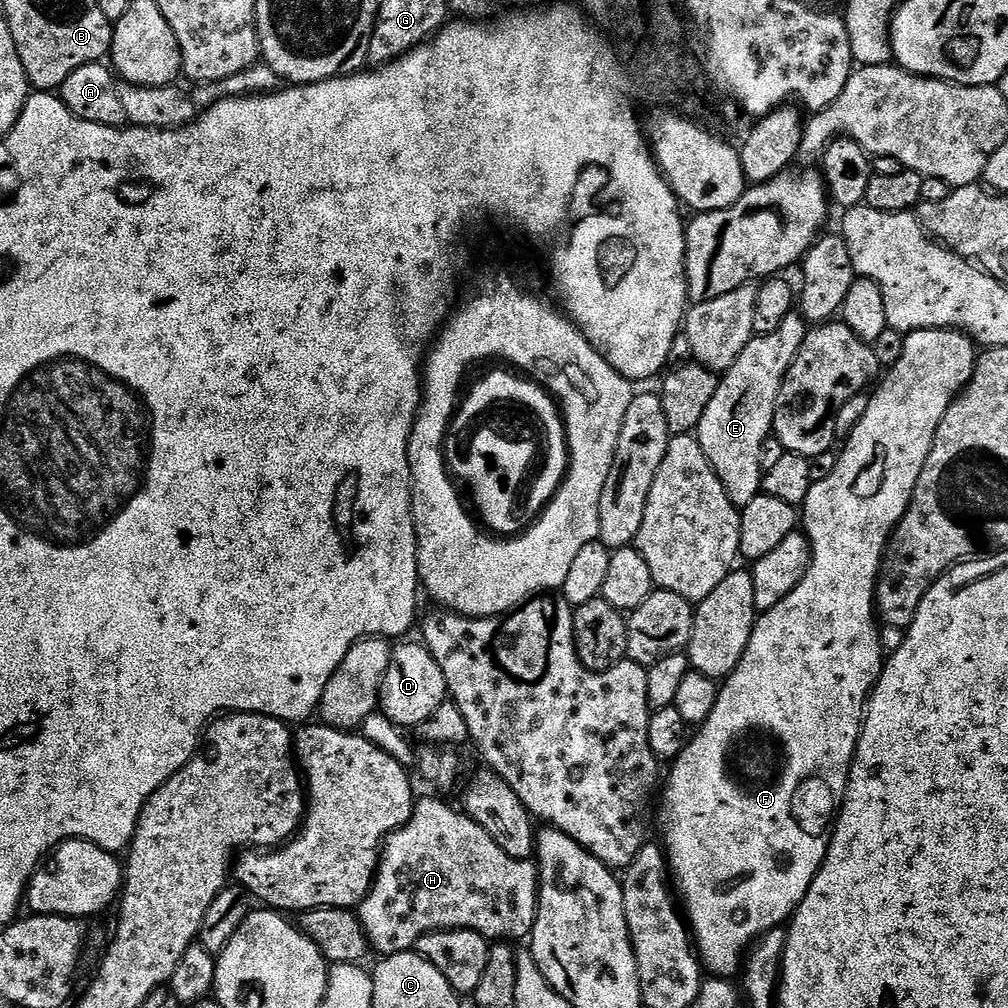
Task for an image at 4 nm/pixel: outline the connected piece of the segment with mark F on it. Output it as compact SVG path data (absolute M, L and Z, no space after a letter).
M935 328L905 335L902 358L898 358L898 362L887 369L888 377L880 385L879 383L875 385L876 393L868 396L866 414L862 414L862 418L856 423L847 440L843 441L841 448L844 449L839 449L834 470L826 478L813 482L806 494L802 505L802 531L812 547L812 561L802 582L798 582L794 591L786 594L786 598L782 598L778 606L774 606L769 612L757 615L748 649L742 654L736 669L719 685L720 693L714 702L714 710L710 710L710 718L706 718L706 722L695 729L696 737L694 732L691 739L685 743L678 759L671 761L672 773L668 776L668 785L665 788L663 785L664 801L660 804L660 832L664 835L662 847L667 855L671 883L678 893L679 903L690 925L695 951L703 967L708 972L712 971L709 973L713 977L735 977L735 972L737 975L741 971L742 961L752 945L761 936L791 921L796 915L797 906L806 898L818 870L824 864L834 821L840 805L844 803L844 791L852 769L852 757L856 755L856 747L860 741L860 726L866 705L872 689L876 687L876 680L880 676L882 667L880 628L877 613L874 611L876 577L880 575L880 562L884 559L884 549L888 547L892 531L896 529L910 506L916 483L932 449L934 434L952 401L960 395L964 385L972 381L972 372L976 369L977 359L977 345L966 332L954 328Z

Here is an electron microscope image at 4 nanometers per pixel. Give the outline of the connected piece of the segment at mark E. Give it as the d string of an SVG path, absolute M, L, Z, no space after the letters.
M793 314L782 318L782 326L774 334L753 335L742 354L719 377L714 398L706 406L698 429L698 439L710 466L718 474L728 501L743 510L753 498L762 492L762 464L760 451L770 440L772 411L776 405L776 391L780 381L794 362L809 325L803 316Z

